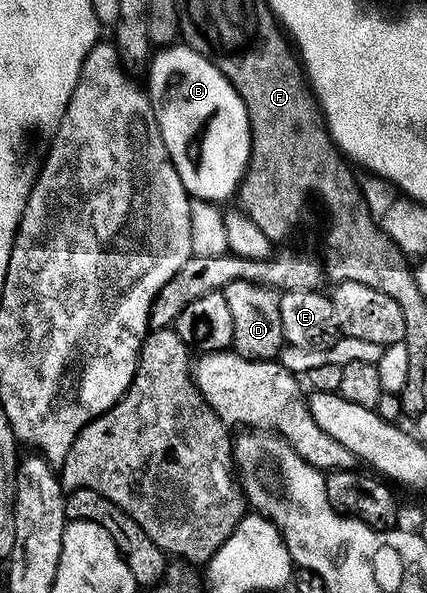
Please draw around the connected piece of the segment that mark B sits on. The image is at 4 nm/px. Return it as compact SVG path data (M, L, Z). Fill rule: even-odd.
M183 44L157 49L146 67L147 74L146 89L158 120L160 135L186 192L202 202L224 204L231 194L233 197L239 191L252 155L252 134L248 131L248 113L244 101L230 80L220 74L218 67L209 58Z

